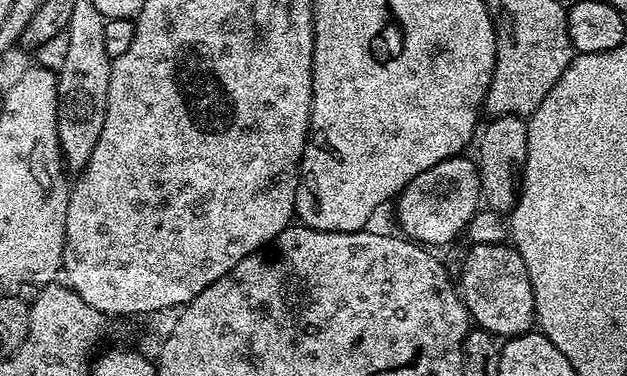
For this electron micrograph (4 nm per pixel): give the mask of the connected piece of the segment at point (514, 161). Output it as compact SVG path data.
M498 115L487 120L489 123L483 124L482 130L478 135L478 143L480 139L480 155L478 154L478 166L480 168L480 194L486 207L491 211L501 213L511 213L516 207L516 201L520 198L520 184L524 178L524 166L526 165L526 145L528 144L528 124L519 115Z

